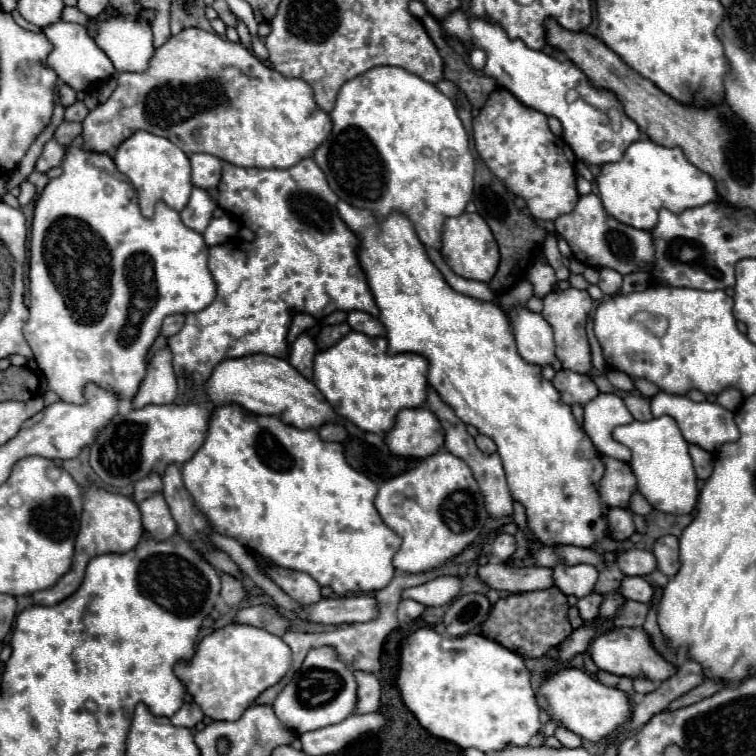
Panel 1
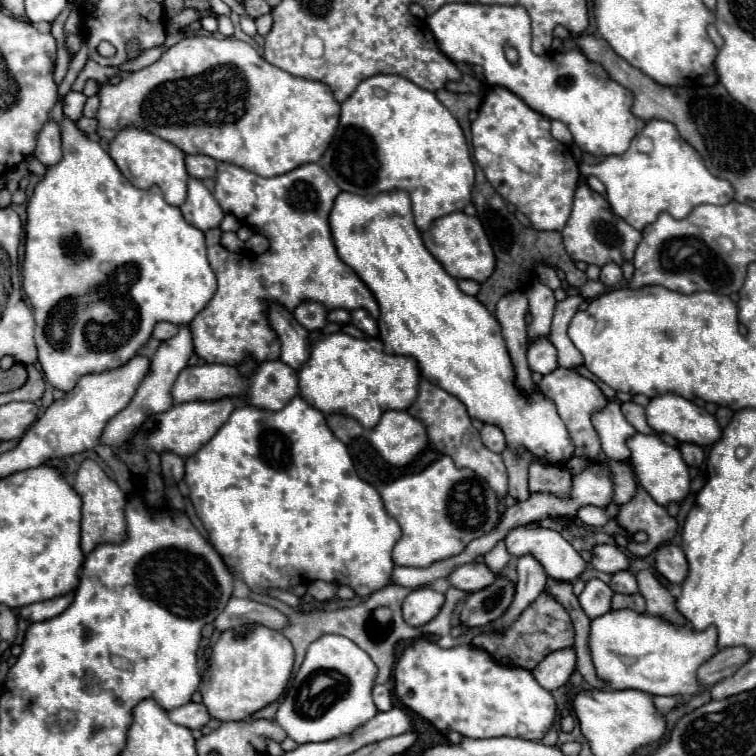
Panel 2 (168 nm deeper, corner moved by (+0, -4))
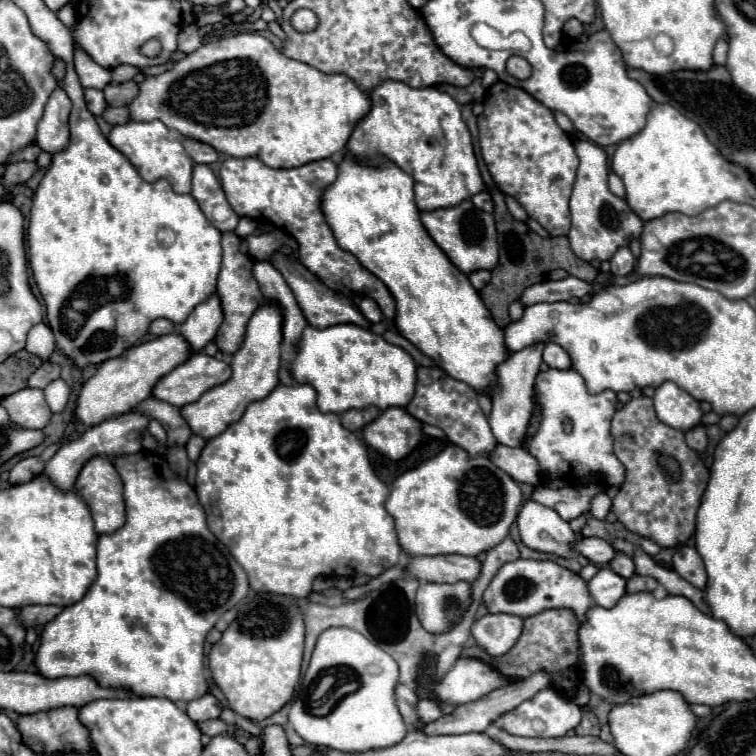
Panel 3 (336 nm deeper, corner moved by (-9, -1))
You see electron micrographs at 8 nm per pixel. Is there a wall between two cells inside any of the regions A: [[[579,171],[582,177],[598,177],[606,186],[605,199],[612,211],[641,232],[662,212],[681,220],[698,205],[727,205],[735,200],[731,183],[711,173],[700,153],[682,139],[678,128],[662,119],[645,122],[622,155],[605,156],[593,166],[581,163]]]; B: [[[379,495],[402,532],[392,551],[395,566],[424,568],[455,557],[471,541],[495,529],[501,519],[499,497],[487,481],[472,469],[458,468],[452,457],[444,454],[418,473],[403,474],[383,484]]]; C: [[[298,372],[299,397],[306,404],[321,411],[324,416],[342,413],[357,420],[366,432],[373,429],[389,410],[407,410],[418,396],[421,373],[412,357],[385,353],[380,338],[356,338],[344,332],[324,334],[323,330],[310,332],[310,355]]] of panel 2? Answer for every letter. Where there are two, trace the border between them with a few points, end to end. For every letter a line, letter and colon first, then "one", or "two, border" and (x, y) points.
A: one
B: one
C: one

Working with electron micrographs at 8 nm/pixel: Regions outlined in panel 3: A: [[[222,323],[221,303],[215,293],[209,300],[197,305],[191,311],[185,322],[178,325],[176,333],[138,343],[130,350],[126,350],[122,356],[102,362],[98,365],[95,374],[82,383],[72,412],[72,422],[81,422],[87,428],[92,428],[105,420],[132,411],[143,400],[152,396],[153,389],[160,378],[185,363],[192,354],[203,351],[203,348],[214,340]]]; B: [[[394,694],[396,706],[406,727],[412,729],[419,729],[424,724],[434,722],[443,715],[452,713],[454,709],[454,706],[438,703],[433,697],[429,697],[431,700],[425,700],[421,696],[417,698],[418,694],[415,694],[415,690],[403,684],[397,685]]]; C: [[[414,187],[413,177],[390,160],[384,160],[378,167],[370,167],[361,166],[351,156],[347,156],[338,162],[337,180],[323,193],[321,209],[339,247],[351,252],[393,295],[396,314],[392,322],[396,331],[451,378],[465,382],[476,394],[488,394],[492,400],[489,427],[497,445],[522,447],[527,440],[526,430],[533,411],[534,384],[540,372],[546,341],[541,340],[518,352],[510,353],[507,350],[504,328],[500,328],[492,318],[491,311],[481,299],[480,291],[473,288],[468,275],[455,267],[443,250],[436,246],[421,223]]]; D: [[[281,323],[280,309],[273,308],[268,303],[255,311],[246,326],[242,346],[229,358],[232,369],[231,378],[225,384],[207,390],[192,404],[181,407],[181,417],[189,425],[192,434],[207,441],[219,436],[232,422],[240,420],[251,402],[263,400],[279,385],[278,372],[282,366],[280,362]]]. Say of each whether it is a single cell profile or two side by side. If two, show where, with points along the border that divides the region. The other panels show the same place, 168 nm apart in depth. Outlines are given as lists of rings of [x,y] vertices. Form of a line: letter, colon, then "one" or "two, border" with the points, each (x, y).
A: two, border (176, 332), (184, 339), (191, 354)
B: two, border (421, 697), (415, 704), (415, 716), (423, 724)
C: two, border (509, 352), (496, 368), (497, 389), (491, 396)
D: one

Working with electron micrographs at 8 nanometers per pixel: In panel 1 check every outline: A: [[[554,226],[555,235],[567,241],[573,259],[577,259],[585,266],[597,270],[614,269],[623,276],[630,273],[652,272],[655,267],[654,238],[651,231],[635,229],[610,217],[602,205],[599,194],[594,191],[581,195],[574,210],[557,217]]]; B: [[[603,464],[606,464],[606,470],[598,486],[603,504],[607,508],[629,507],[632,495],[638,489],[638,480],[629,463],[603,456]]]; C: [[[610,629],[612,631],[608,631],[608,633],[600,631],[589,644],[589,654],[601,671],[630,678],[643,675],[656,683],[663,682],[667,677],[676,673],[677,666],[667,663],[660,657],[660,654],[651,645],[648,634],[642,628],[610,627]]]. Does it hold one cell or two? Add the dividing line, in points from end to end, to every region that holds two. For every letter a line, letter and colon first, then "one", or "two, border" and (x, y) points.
A: one
B: one
C: one

